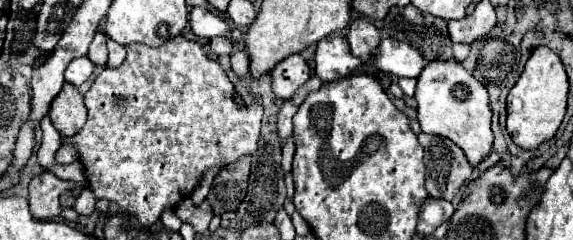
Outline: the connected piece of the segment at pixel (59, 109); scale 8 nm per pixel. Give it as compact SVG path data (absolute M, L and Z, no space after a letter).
M68 82L62 86L60 94L50 104L50 118L62 136L72 136L84 126L86 106L78 88Z

